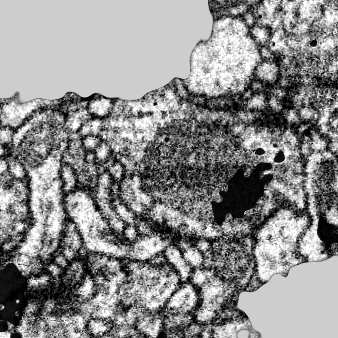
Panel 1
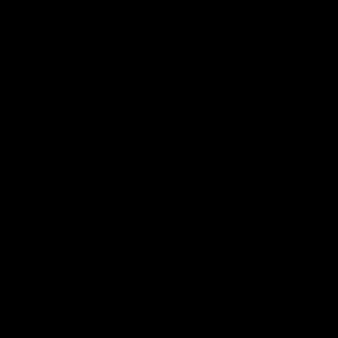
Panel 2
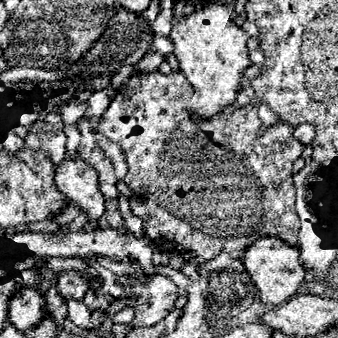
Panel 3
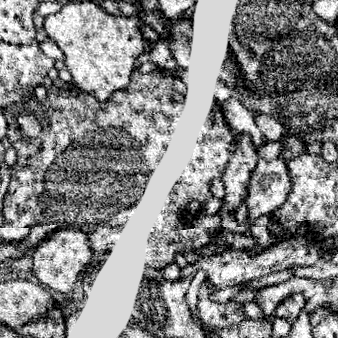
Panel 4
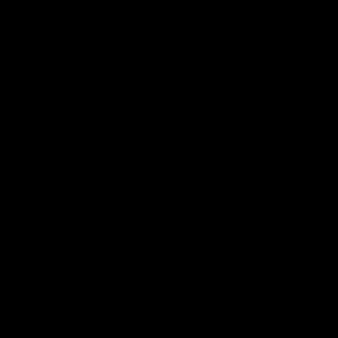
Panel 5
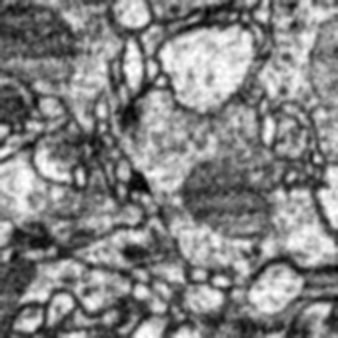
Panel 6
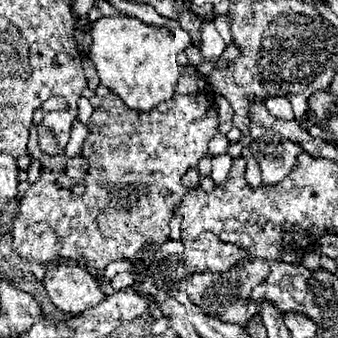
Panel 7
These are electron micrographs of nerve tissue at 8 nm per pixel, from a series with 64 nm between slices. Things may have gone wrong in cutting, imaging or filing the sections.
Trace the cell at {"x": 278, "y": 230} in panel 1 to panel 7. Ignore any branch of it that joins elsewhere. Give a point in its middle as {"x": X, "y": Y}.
{"x": 73, "y": 290}

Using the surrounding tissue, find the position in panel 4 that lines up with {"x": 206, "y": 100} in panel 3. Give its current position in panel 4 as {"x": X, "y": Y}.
{"x": 95, "y": 84}

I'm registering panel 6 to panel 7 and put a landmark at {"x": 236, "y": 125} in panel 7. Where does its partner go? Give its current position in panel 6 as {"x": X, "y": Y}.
{"x": 94, "y": 123}

